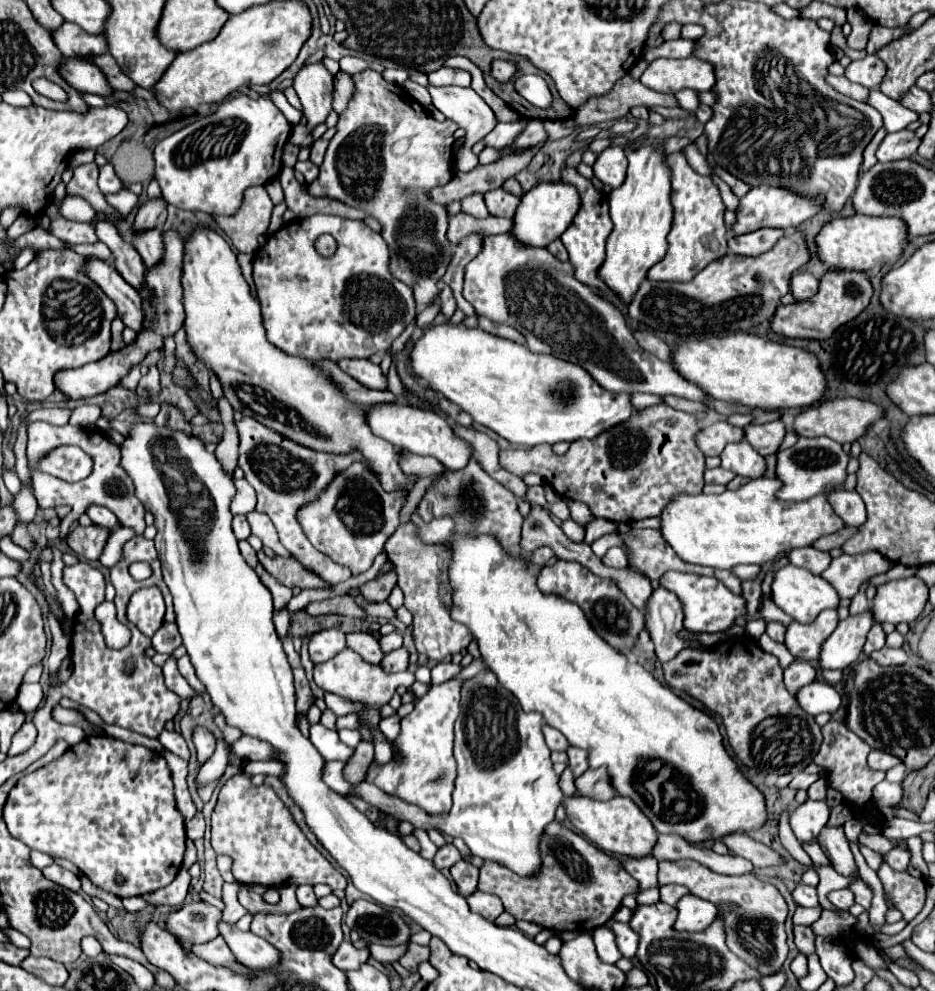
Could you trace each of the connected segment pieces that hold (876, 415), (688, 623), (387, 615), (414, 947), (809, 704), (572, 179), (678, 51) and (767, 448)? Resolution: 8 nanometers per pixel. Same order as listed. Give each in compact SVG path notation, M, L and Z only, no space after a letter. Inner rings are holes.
M836 398L836 400L826 400L820 406L812 406L800 412L794 420L794 430L798 432L798 436L810 436L810 438L828 436L840 444L846 444L846 442L852 444L860 436L864 436L868 428L880 418L884 418L884 408L880 408L874 402L860 400L860 398Z
M668 572L662 576L660 584L672 590L684 604L684 626L692 632L722 632L734 624L738 616L744 616L744 598L732 594L720 580L682 574L682 572Z
M356 598L356 602L360 602L360 606L364 606L364 612L368 614L368 620L392 620L394 618L394 610L390 608L388 602L364 602L362 598Z
M410 944L408 946L408 952L400 958L400 964L408 970L414 970L418 968L418 964L422 960L428 960L430 958L430 948L428 946L418 946L418 944Z
M816 680L808 686L804 686L804 690L800 690L800 694L796 694L798 704L802 706L802 710L806 710L810 716L816 716L820 712L834 712L838 710L842 698L836 692L836 688L828 682Z
M564 166L564 170L560 170L560 180L564 180L566 184L572 184L578 194L580 194L580 208L576 212L576 218L572 220L572 226L568 226L568 230L560 236L564 248L568 250L570 256L570 264L574 268L574 278L584 282L590 288L598 288L604 290L604 282L596 276L600 264L604 262L604 246L606 246L606 238L612 232L612 220L608 216L608 196L600 190L594 188L594 184L590 180L586 180L584 176L578 174L576 168Z
M678 38L678 40L662 42L662 44L656 46L656 48L646 46L642 58L648 60L648 62L652 62L652 60L656 60L656 58L662 58L662 56L664 56L664 58L686 58L686 56L692 54L692 50L694 50L694 42L692 42L692 40L682 40L682 38Z
M774 420L768 424L760 424L760 426L746 426L746 440L754 446L754 450L762 456L770 456L776 454L784 436L786 436L786 426L782 420Z

